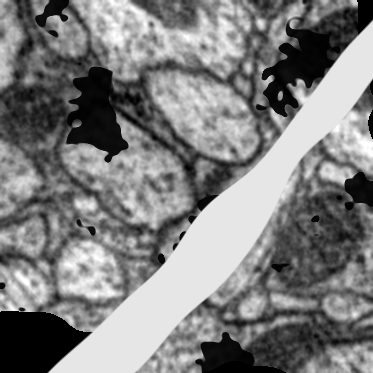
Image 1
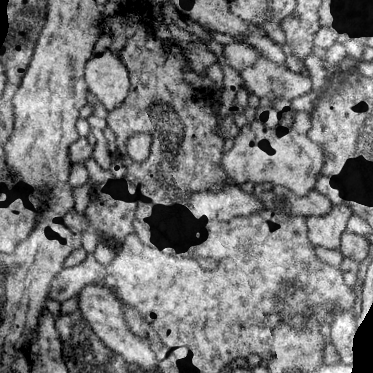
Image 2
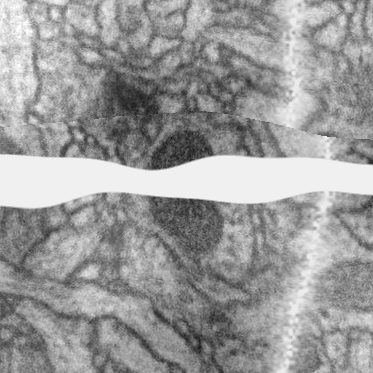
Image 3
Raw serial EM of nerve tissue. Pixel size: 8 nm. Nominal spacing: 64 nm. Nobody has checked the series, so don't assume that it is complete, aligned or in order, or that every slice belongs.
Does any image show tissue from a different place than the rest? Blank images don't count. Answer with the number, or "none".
1

